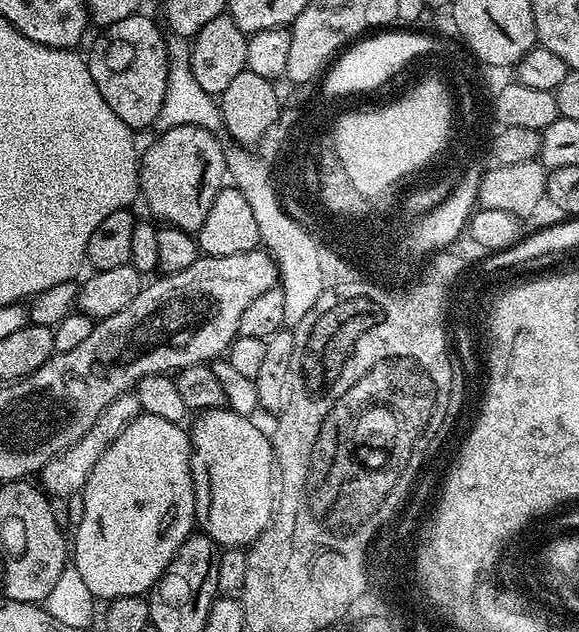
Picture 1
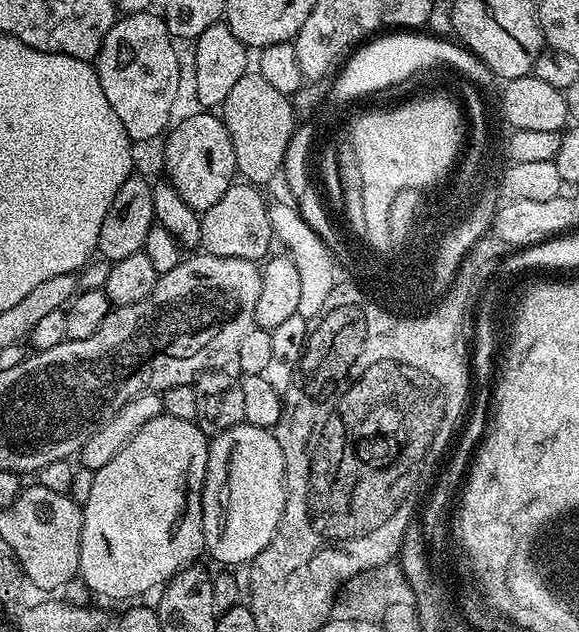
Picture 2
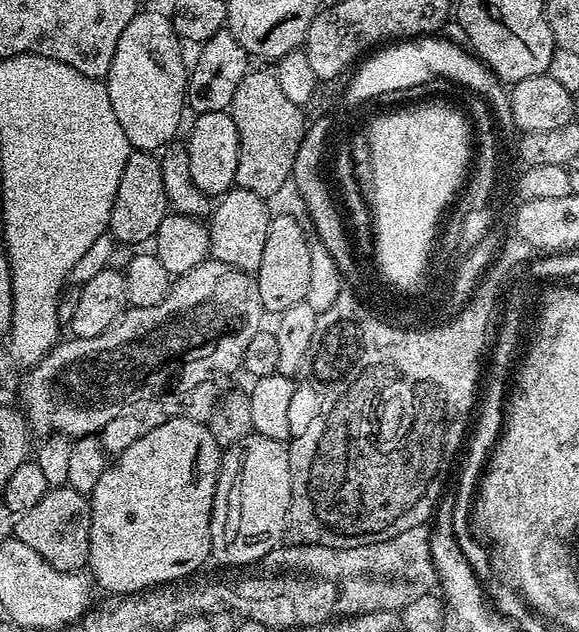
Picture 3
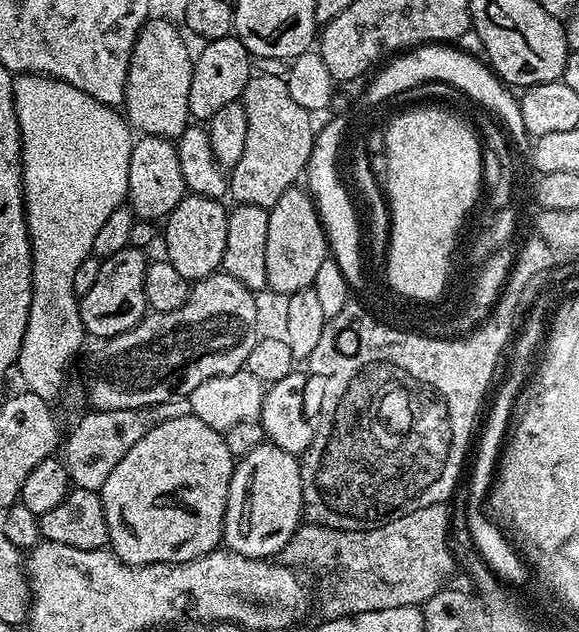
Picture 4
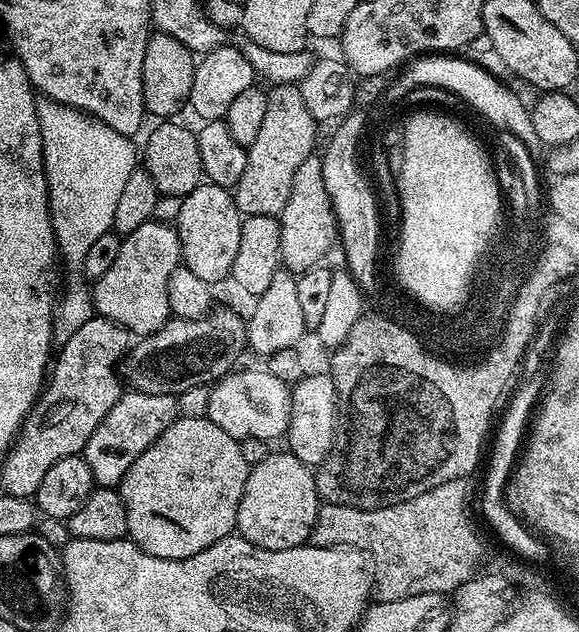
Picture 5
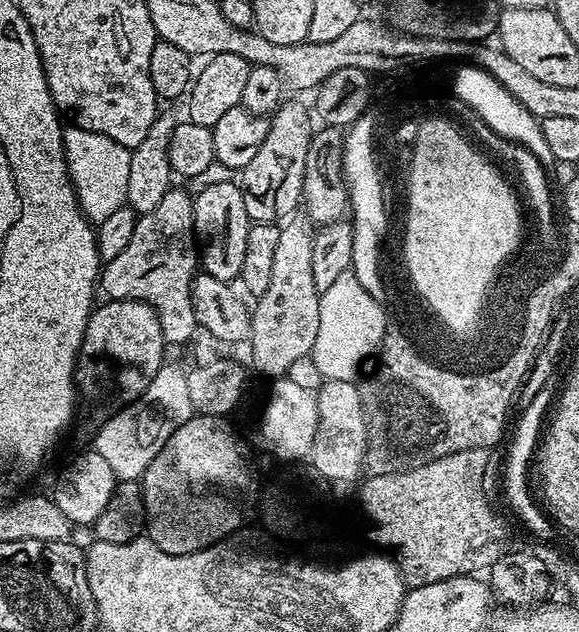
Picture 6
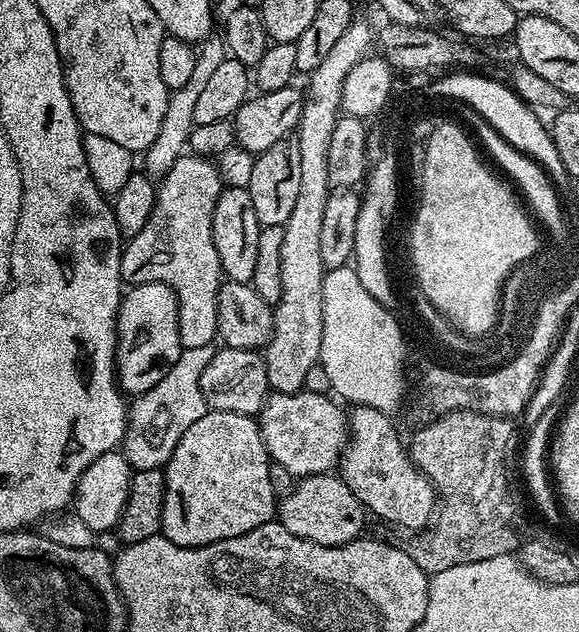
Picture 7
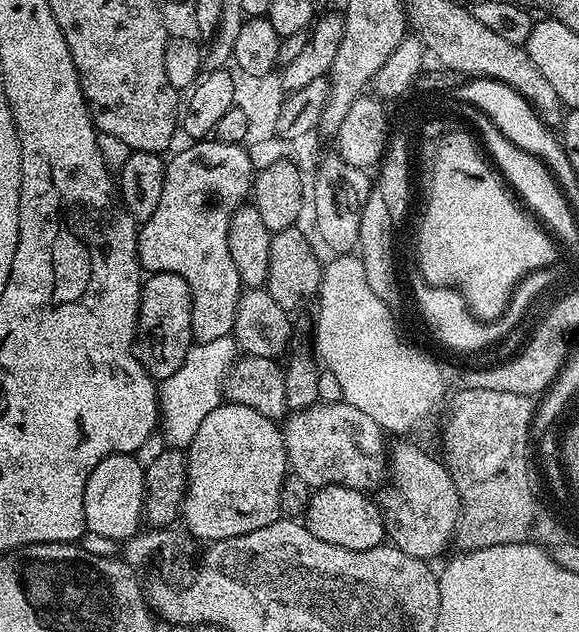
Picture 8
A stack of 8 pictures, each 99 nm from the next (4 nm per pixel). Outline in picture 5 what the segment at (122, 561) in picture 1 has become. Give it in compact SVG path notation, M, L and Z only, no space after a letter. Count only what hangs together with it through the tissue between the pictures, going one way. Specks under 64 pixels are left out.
M207 415L180 416L145 452L138 454L138 458L134 460L134 466L130 466L130 470L126 470L126 474L119 482L118 491L122 502L126 506L128 536L142 550L146 550L146 554L154 554L154 558L170 558L171 560L190 558L194 554L206 550L206 546L214 546L214 542L218 542L236 532L238 508L242 502L249 467L246 458L243 457L241 441L235 440L230 434L226 434L226 430L222 430L222 426L214 426L214 422L210 422Z

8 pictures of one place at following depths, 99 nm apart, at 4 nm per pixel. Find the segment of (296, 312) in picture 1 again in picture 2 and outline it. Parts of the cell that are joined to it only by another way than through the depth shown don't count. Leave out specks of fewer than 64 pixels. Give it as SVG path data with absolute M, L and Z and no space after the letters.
M269 203L270 226L273 237L285 244L290 253L294 266L298 270L298 286L302 290L298 298L298 313L305 318L315 318L322 310L326 298L330 298L330 290L338 283L338 261L333 256L331 249L322 241L318 233L310 228L301 218L299 210L291 203Z

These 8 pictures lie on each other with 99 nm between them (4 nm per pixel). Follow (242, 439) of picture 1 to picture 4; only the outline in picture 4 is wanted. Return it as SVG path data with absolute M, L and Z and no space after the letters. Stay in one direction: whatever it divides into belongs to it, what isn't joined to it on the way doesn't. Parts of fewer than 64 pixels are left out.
M267 442L235 461L226 498L223 547L246 558L275 557L290 542L304 516L301 461Z

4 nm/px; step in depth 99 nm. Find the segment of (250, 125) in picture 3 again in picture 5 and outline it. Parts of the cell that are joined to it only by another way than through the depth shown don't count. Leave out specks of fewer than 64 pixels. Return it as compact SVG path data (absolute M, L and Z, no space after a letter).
M278 84L268 92L268 105L262 126L258 126L254 142L247 145L246 170L242 170L242 178L238 178L234 189L236 208L241 217L279 217L286 206L286 198L290 196L290 182L294 182L294 173L298 166L302 166L302 162L306 162L308 156L313 155L316 128L318 122L310 110L306 110L306 102L302 102L302 94L297 85Z

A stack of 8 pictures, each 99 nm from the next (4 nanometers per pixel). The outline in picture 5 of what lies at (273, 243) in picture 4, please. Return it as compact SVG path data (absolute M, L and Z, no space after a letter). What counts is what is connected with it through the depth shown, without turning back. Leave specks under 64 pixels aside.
M313 154L298 166L294 182L290 182L290 196L278 217L280 221L280 259L283 267L293 274L315 268L320 260L338 240L337 222L332 209L332 201L323 182L323 162L319 155Z

